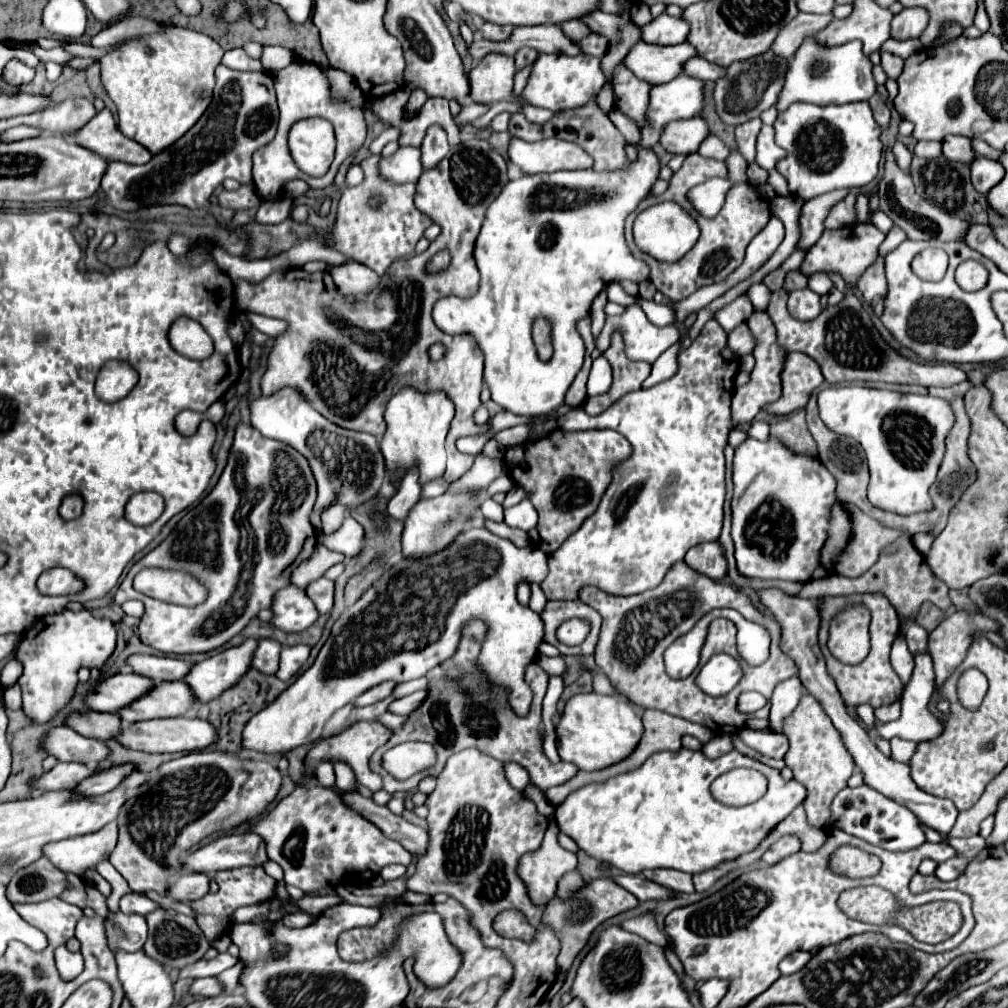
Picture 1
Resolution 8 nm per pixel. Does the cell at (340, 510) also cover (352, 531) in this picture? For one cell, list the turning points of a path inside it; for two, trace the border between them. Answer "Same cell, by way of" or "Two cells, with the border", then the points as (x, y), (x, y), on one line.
Two cells, with the border (321, 538), (329, 536), (330, 534), (333, 534), (336, 530), (338, 530), (338, 528), (342, 526), (342, 522), (344, 522), (348, 514)

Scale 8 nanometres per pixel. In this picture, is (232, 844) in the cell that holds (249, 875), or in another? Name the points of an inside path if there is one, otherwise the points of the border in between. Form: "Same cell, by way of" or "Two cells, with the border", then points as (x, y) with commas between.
Two cells, with the border (213, 875), (216, 872), (220, 872), (220, 870), (231, 870), (234, 868), (241, 868), (244, 866), (263, 866)

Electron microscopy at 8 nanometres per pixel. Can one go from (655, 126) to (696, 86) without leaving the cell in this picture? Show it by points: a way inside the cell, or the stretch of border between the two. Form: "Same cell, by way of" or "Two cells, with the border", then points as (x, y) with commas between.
Same cell, by way of (676, 102)

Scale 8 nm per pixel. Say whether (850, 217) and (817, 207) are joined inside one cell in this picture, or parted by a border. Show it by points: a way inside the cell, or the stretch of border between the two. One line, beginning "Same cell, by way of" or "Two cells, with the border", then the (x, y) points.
Two cells, with the border (825, 229), (825, 221), (829, 211), (836, 204), (839, 204), (839, 201), (847, 198), (849, 193), (853, 191)

